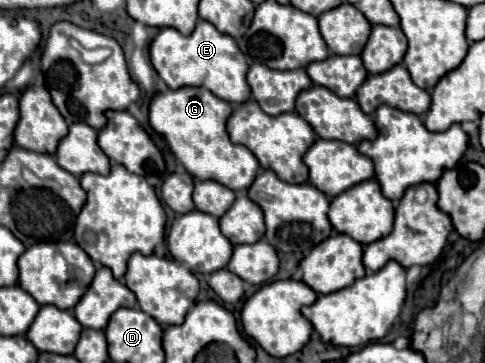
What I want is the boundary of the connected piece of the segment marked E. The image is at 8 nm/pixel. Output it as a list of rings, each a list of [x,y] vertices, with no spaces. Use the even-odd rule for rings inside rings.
[[[198,21],[196,29],[190,35],[182,35],[172,27],[164,27],[158,31],[154,41],[150,43],[150,61],[160,75],[160,79],[170,87],[170,89],[180,89],[180,87],[206,87],[210,89],[216,97],[238,105],[246,103],[250,99],[250,87],[246,83],[246,73],[248,73],[248,63],[238,49],[236,41],[220,33],[212,23],[208,21]]]

